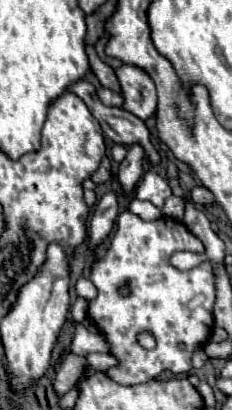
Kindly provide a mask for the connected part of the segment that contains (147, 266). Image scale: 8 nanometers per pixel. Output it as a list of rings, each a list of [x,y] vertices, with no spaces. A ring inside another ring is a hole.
[[[125,210],[119,214],[107,254],[91,266],[89,280],[95,284],[97,296],[89,302],[87,318],[97,326],[99,334],[109,344],[111,356],[117,360],[117,366],[109,368],[107,376],[123,386],[159,378],[165,370],[171,374],[189,374],[193,368],[193,352],[209,342],[215,304],[213,268],[209,262],[201,262],[187,272],[177,270],[171,266],[169,258],[179,250],[203,254],[205,248],[183,222],[165,216],[145,222]],[[123,286],[129,288],[129,294],[121,294]],[[141,332],[153,334],[157,342],[153,350],[145,350],[137,342],[137,334]],[[181,342],[185,350],[179,348]]]

